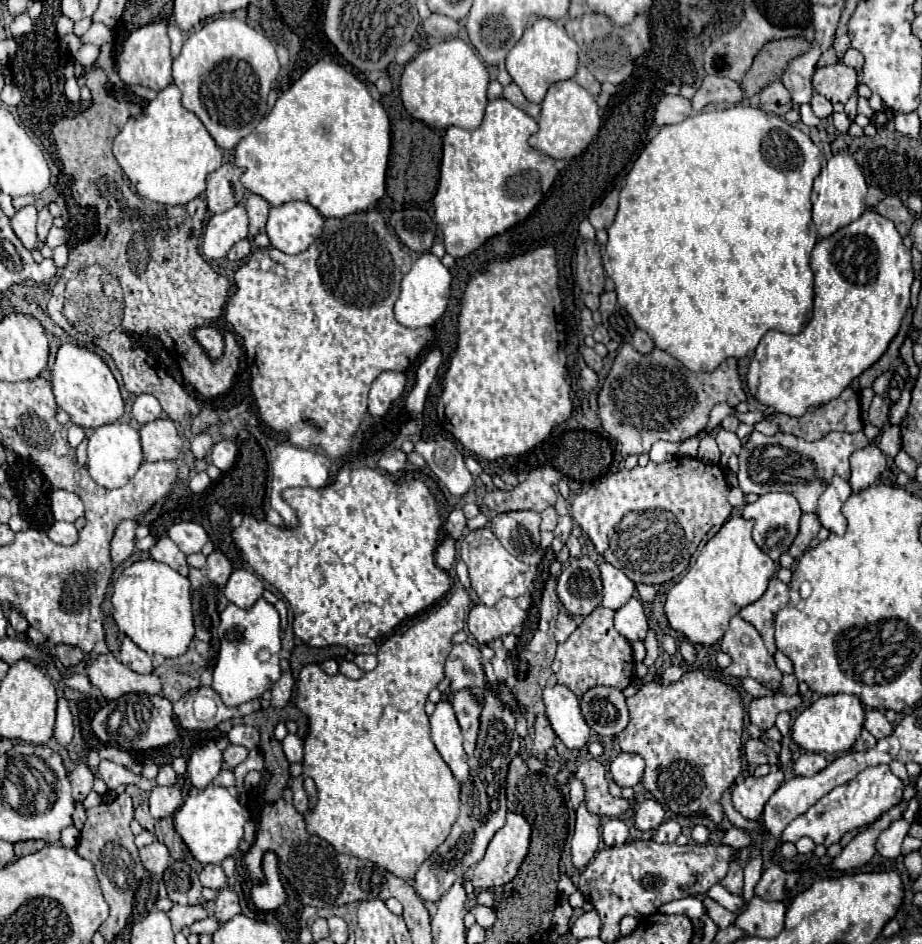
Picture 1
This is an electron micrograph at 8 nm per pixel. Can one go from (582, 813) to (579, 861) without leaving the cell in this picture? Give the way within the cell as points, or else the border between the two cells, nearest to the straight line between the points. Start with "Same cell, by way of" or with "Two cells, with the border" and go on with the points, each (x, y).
Same cell, by way of (579, 858)

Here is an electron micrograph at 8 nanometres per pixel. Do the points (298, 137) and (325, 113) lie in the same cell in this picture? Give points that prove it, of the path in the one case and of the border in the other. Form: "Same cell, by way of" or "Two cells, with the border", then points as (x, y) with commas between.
Same cell, by way of (308, 123)

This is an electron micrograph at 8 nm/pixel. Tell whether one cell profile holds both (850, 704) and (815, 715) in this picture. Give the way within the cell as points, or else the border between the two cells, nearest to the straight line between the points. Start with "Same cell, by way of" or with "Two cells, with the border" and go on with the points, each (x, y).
Same cell, by way of (825, 726)

